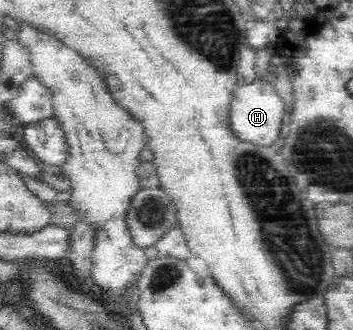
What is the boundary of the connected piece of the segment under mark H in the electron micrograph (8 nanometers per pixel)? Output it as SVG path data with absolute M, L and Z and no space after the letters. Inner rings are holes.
M256 78L252 83L241 84L233 93L230 121L234 133L240 140L270 146L279 139L285 113L283 100L267 78Z

